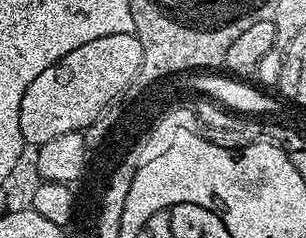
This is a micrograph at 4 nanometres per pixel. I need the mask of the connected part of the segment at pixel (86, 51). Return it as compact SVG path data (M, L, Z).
M113 33L111 37L98 37L78 45L78 49L54 61L50 69L38 73L26 93L22 93L22 109L18 113L25 144L39 145L90 127L102 109L116 102L121 87L136 70L140 53L134 33Z

